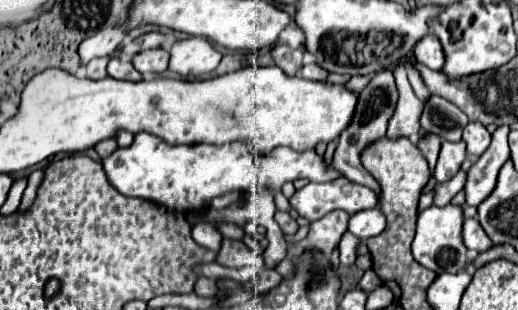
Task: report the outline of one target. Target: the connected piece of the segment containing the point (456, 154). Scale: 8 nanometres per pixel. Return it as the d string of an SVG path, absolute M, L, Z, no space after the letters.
M441 141L441 151L439 151L439 159L437 159L437 167L435 167L435 179L439 183L451 179L461 163L465 161L465 141Z

